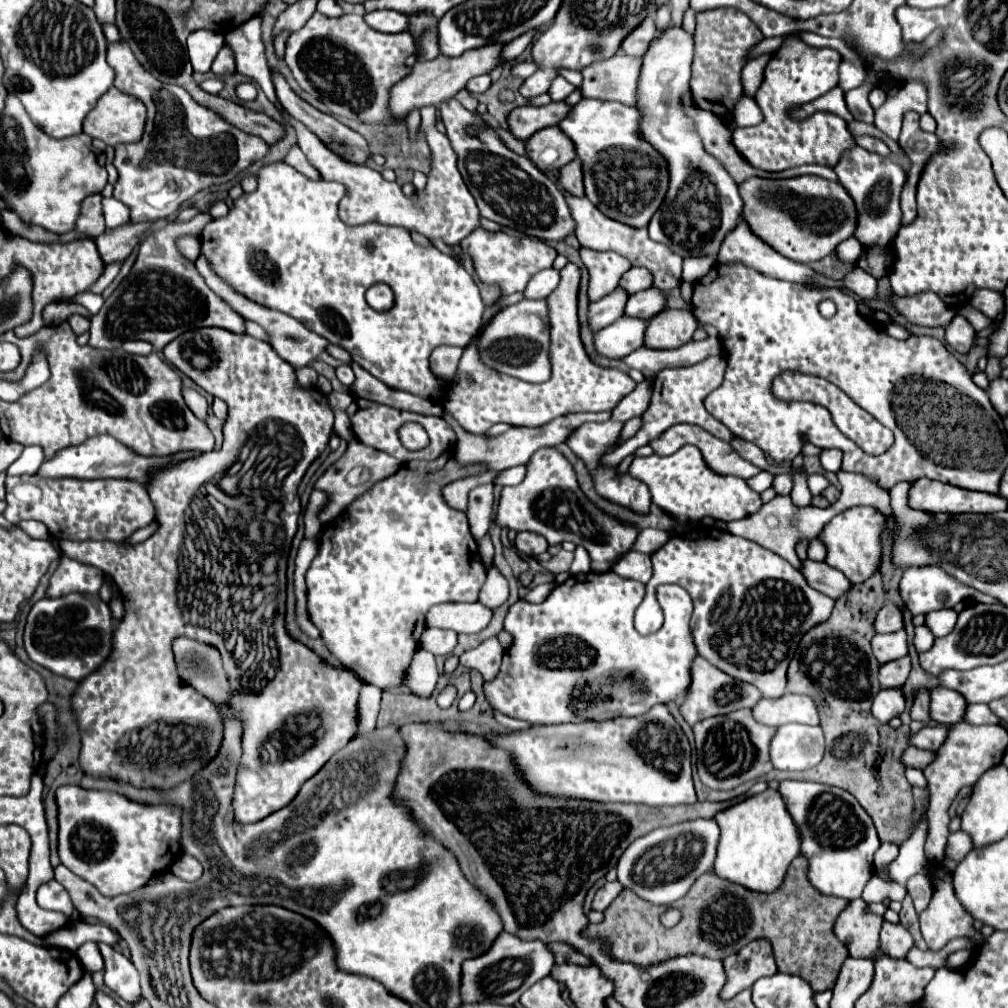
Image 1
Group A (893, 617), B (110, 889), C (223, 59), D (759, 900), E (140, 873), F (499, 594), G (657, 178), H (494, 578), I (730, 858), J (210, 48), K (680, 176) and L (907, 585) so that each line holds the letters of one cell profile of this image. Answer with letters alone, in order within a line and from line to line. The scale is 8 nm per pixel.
A
B E
C
D
F H
G
I
J
K
L

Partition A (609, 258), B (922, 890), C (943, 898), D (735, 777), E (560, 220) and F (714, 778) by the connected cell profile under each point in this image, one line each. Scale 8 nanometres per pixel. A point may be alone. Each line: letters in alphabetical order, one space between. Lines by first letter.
A
B
C
D F
E

